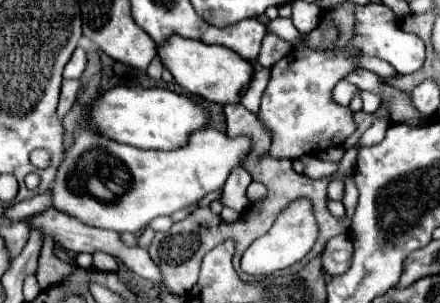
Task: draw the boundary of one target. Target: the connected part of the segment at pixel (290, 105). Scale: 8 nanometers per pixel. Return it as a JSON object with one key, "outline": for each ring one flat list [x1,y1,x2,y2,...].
{"outline":[[295,47,279,63,275,63,259,107,259,119,263,119,263,125,271,131,273,137,269,149,269,155,273,159,297,159,301,155,317,155,321,149,342,145,347,135,353,133,353,111,349,107,339,107,331,101,331,89,351,69,357,69,357,65,345,59,341,51,313,51,307,47]]}

